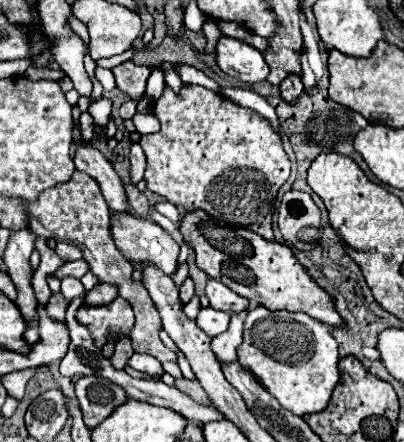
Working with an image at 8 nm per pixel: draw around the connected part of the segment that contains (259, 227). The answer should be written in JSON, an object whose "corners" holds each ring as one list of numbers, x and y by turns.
{"corners":[[183,83,179,93,165,85,163,95,153,101,153,115,159,119,161,129,157,133,143,135,139,141,147,155,147,189,163,195,173,205,183,205,187,211,203,209,211,217,225,221,231,227,245,227,271,241,273,205,279,187,289,179,289,157,283,151,281,137,271,127,269,119,253,109,231,103,211,89,193,83]]}

